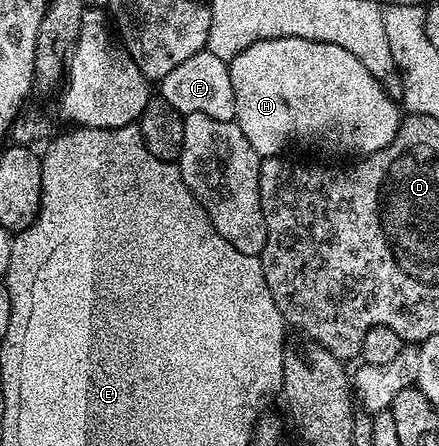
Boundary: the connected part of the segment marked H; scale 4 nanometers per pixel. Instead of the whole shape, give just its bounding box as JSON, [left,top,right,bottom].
[228,37,403,158]

